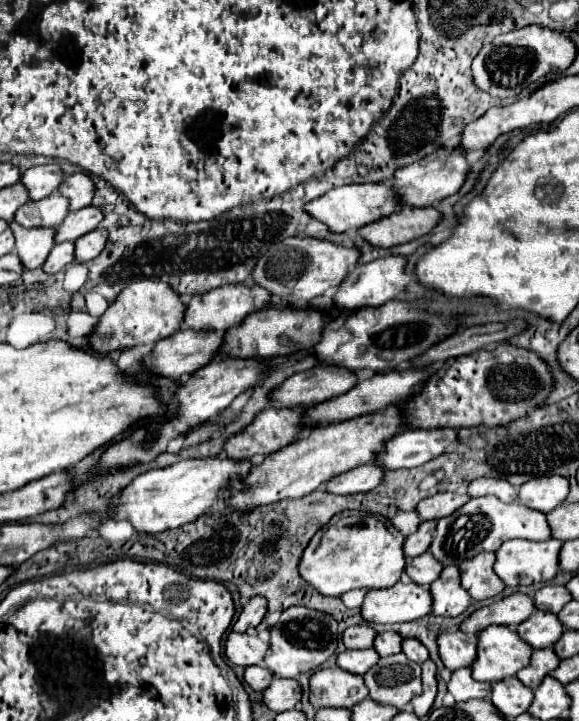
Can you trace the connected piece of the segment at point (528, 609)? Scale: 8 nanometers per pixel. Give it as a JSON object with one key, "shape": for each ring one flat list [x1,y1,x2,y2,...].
{"shape":[[514,592,490,606,484,606,476,610,472,616,468,616,460,630,468,634,480,634,484,628,492,624,504,624,504,626,516,626,524,622,534,612,534,600,528,594]]}

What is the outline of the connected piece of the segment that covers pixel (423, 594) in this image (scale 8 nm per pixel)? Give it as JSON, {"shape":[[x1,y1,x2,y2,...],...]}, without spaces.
{"shape":[[396,582,390,588,368,590,362,618,370,624,412,622,430,614,430,590,414,582]]}

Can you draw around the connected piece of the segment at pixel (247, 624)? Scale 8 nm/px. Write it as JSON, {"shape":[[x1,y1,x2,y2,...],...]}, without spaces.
{"shape":[[254,596,246,602,238,622,234,624,234,632,248,632,254,630,268,612,268,600,264,596]]}

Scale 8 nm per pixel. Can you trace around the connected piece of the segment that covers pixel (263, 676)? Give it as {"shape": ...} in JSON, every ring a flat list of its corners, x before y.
{"shape":[[248,666,244,672,244,680,258,692,264,692,270,686,272,678,274,674,264,666]]}

